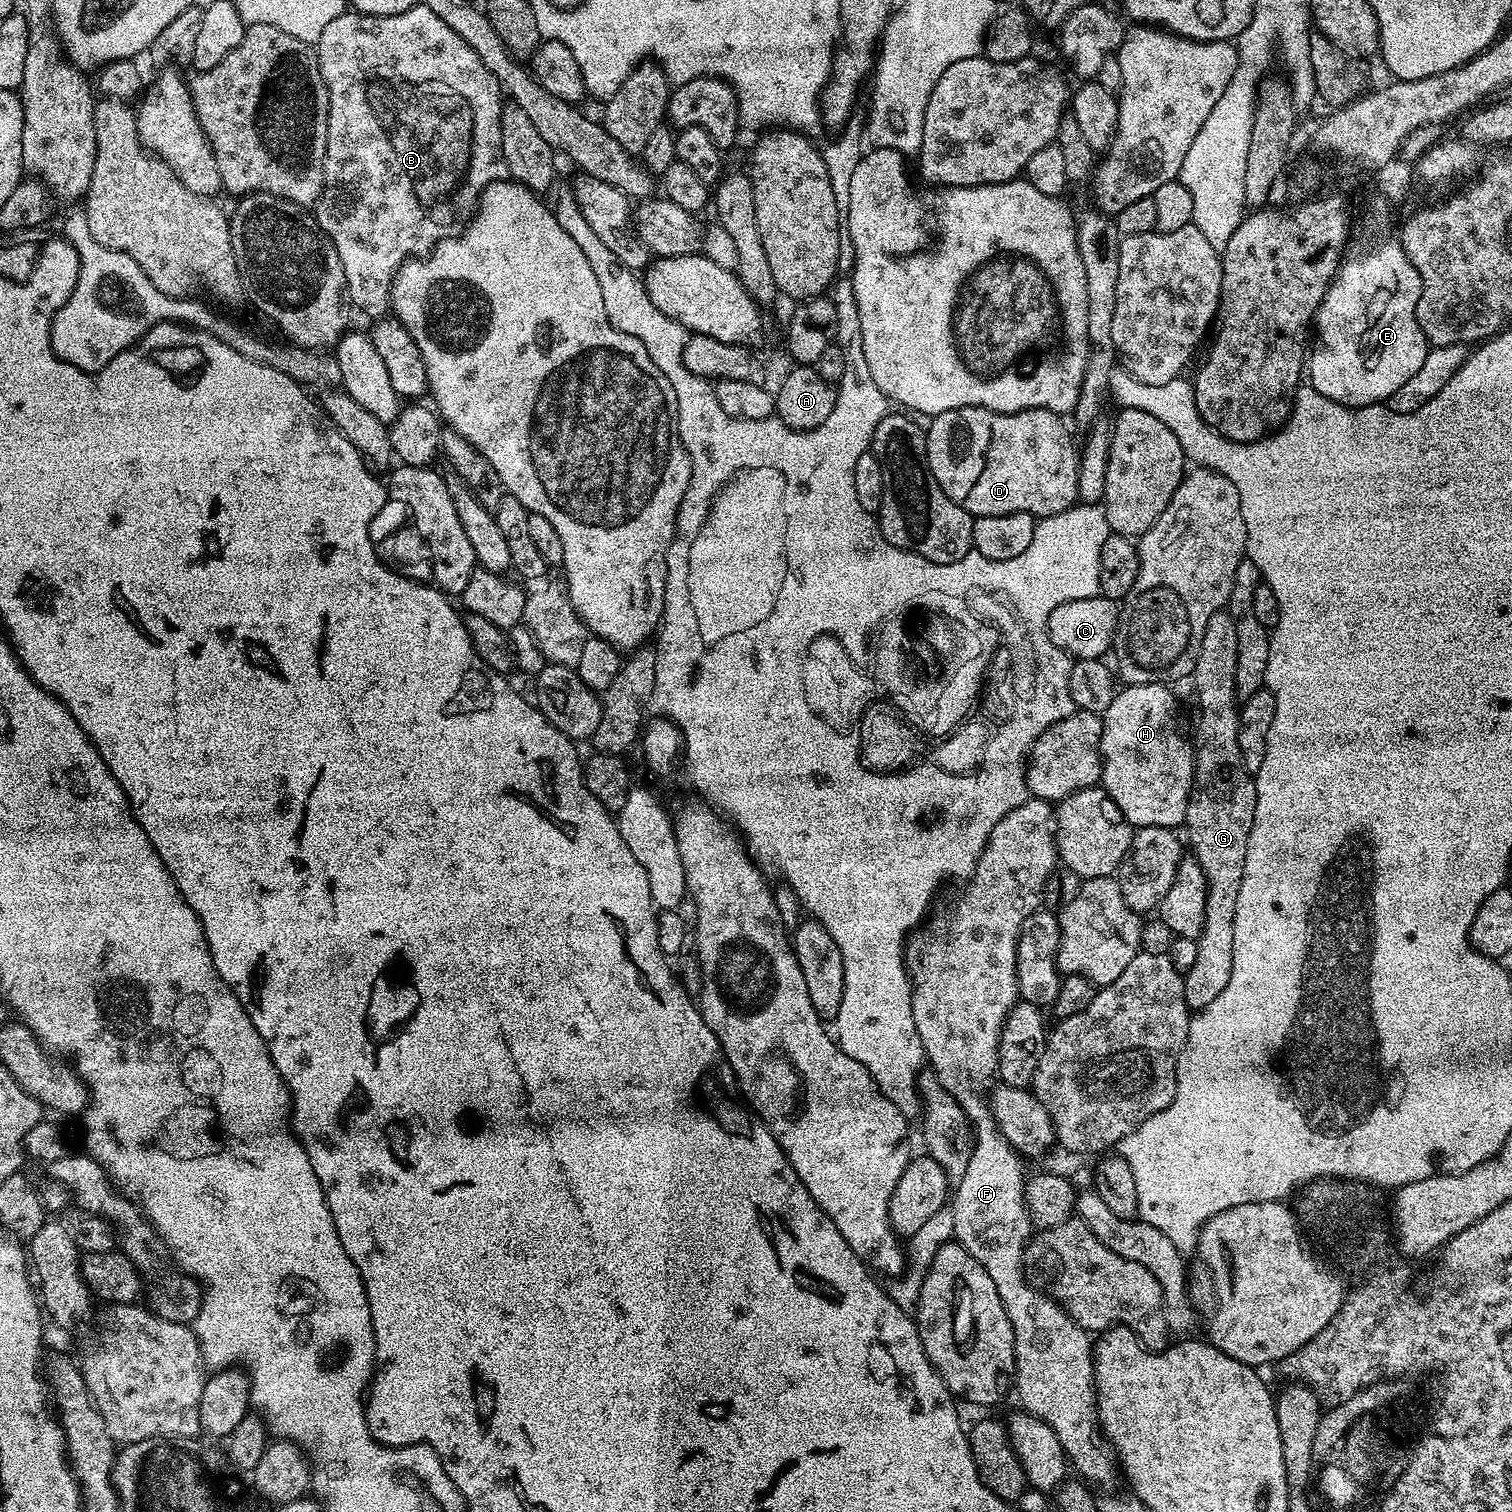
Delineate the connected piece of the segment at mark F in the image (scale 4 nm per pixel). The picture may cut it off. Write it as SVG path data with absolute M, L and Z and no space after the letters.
M1035 798L1024 800L1017 808L1010 810L1010 814L1006 814L1006 818L1002 818L1002 822L998 822L998 826L994 826L994 830L988 839L988 845L986 845L983 854L978 858L976 869L972 871L970 879L965 883L969 884L965 886L964 893L957 898L956 905L953 906L952 913L949 914L948 921L944 924L944 932L940 932L936 936L936 956L905 955L904 967L908 970L909 980L912 981L912 1013L914 1014L914 1026L916 1027L918 1038L924 1047L924 1055L927 1063L930 1065L931 1071L936 1074L938 1082L949 1092L951 1099L961 1107L963 1115L966 1119L968 1118L969 1122L967 1121L967 1123L974 1133L974 1143L972 1145L972 1153L968 1159L968 1165L966 1166L966 1174L962 1174L962 1178L955 1185L954 1195L950 1200L950 1207L953 1212L953 1237L955 1243L960 1244L967 1250L968 1253L980 1263L982 1270L986 1270L986 1274L990 1274L990 1279L994 1281L994 1286L998 1290L998 1298L1002 1298L1002 1306L1006 1310L1008 1326L1014 1330L1014 1350L1011 1352L1010 1356L1014 1361L1014 1368L1016 1364L1016 1392L1020 1395L1019 1407L1023 1409L1023 1411L1031 1414L1031 1416L1036 1416L1042 1422L1046 1422L1046 1426L1050 1426L1050 1430L1054 1430L1054 1434L1058 1434L1058 1442L1062 1442L1062 1450L1068 1458L1069 1465L1074 1469L1075 1475L1089 1485L1097 1486L1096 1484L1114 1483L1116 1476L1118 1480L1118 1468L1114 1463L1114 1456L1110 1451L1109 1445L1106 1443L1103 1435L1098 1431L1098 1421L1096 1418L1096 1371L1092 1365L1094 1340L1090 1333L1082 1326L1078 1326L1078 1322L1074 1322L1074 1318L1070 1318L1070 1314L1061 1304L1056 1303L1052 1297L1041 1292L1039 1288L1032 1287L1028 1282L1027 1276L1024 1275L1024 1246L1028 1243L1034 1232L1034 1225L1031 1218L1028 1217L1028 1208L1024 1204L1026 1171L1024 1172L1023 1166L1020 1165L1020 1163L1022 1163L1021 1157L1008 1145L1006 1138L998 1130L998 1126L992 1117L992 1109L989 1101L985 1099L986 1088L984 1092L984 1083L986 1083L991 1076L995 1077L998 1072L996 1055L998 1054L1001 1027L1010 1009L1018 1003L1020 994L1018 978L1016 977L1016 939L1020 933L1022 922L1024 922L1026 918L1030 918L1030 914L1034 914L1041 907L1042 897L1045 895L1048 879L1057 871L1056 868L1058 868L1058 857L1056 855L1056 838L1054 835L1053 805L1049 803L1049 801Z

